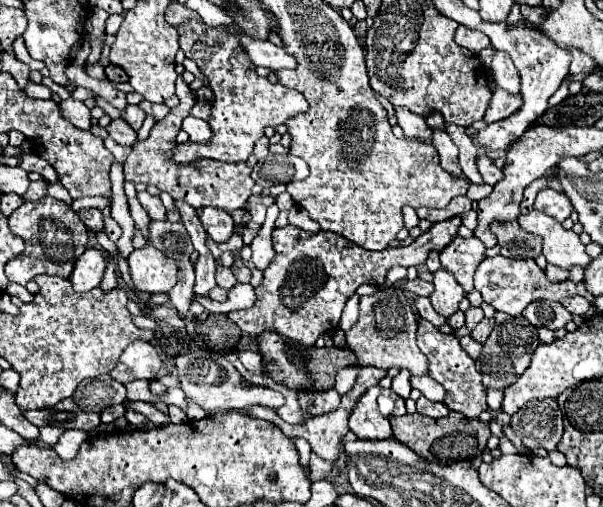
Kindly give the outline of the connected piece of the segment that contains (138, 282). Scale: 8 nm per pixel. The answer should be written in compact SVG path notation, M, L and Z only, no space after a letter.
M146 244L140 250L134 250L128 256L130 276L140 292L158 294L170 292L176 284L176 262L156 250L152 244Z

